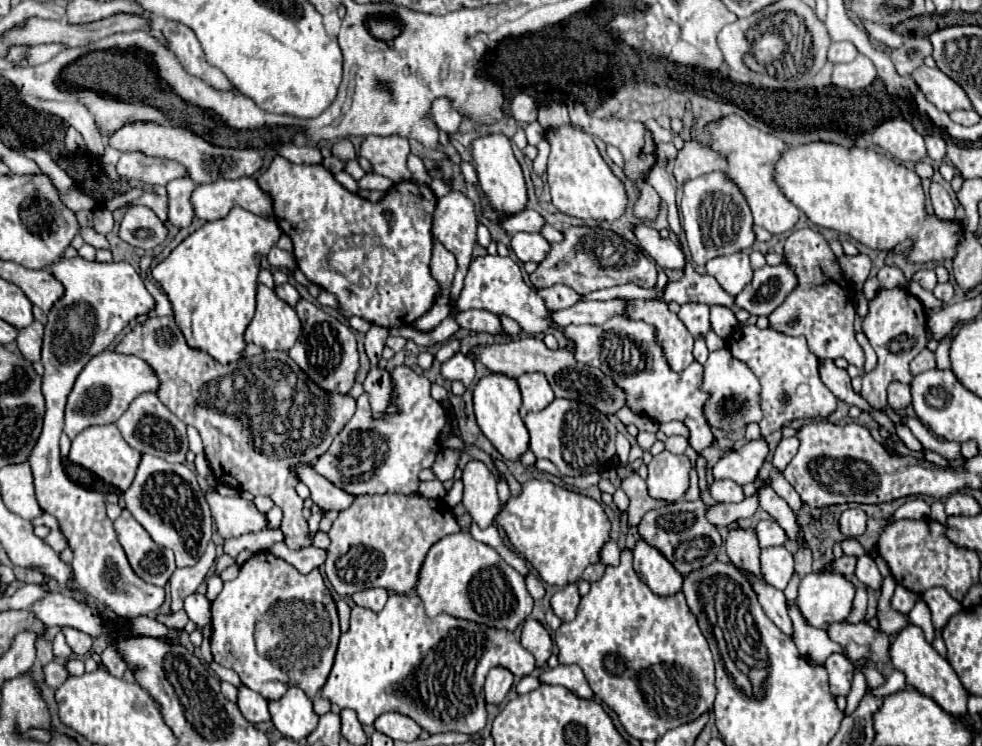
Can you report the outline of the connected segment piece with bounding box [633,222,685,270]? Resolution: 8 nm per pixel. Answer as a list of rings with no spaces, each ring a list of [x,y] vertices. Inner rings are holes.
[[[639,222],[633,226],[633,234],[639,240],[639,246],[663,268],[673,268],[673,270],[683,270],[685,266],[685,256],[679,250],[677,244],[673,244],[667,238],[661,238],[657,230],[649,228],[647,224]]]

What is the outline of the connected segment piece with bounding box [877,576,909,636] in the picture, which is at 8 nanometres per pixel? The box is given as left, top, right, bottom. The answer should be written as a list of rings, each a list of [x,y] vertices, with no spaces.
[[[887,576],[883,580],[881,586],[881,596],[879,596],[879,604],[877,604],[877,620],[879,620],[879,632],[885,632],[887,636],[897,634],[899,630],[905,628],[905,624],[909,624],[909,618],[903,612],[897,612],[891,606],[891,598],[893,598],[893,590],[895,590],[897,582],[893,580],[893,576]]]

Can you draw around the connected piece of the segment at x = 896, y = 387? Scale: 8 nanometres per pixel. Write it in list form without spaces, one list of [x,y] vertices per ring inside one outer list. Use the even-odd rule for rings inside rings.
[[[893,382],[893,384],[889,384],[887,394],[889,394],[889,396],[887,396],[889,406],[891,406],[895,412],[901,412],[901,410],[905,410],[905,408],[911,404],[911,386],[909,386],[909,384]]]

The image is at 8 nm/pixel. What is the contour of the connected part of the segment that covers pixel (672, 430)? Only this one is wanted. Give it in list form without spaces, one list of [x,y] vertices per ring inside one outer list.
[[[667,422],[667,424],[659,424],[659,430],[665,432],[665,436],[671,436],[671,434],[681,434],[681,436],[689,436],[687,428],[681,424],[681,422]]]

